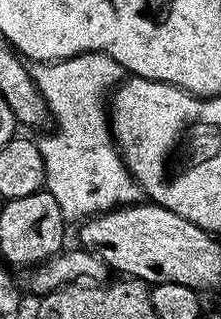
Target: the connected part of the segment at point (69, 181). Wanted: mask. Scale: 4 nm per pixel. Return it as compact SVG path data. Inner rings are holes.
M83 51L71 59L58 59L54 63L34 63L29 68L29 73L38 87L38 92L44 97L49 118L52 123L54 119L56 125L56 129L50 131L54 139L49 139L43 134L37 140L37 144L40 150L52 156L53 170L54 167L58 170L52 190L56 201L60 201L60 209L66 214L67 220L85 221L112 212L115 208L137 204L143 198L142 189L130 175L125 159L114 145L108 118L108 96L124 78L122 64L99 51Z

